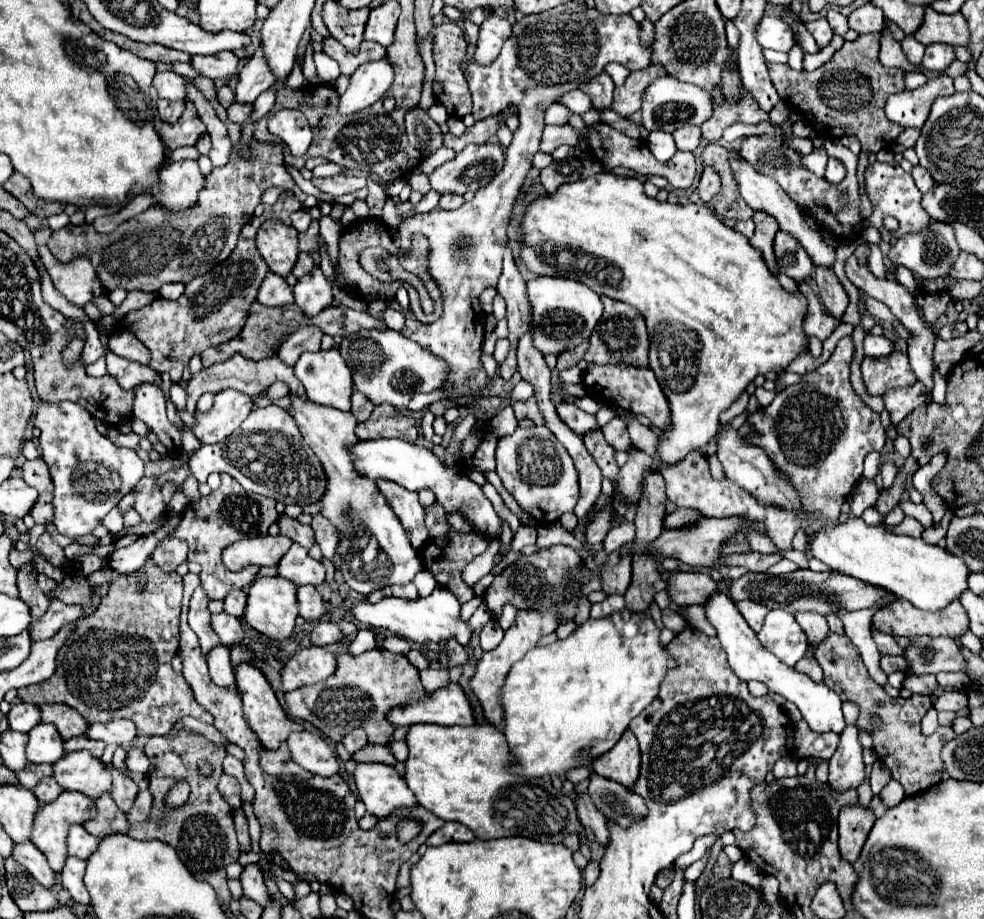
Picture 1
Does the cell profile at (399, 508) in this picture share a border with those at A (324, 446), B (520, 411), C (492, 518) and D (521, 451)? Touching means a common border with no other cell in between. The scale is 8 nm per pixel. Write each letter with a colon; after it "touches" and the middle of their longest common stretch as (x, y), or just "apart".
A: touches (396, 516)
B: apart
C: touches (397, 484)
D: apart

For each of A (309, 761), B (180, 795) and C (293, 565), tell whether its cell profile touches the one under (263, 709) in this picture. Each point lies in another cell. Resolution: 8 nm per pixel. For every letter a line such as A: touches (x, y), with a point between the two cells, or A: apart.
A: touches (294, 732)
B: apart
C: apart

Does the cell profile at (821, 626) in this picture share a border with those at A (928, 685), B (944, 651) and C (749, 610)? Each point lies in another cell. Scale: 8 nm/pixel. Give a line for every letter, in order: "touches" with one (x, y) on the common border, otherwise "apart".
A: apart
B: apart
C: apart

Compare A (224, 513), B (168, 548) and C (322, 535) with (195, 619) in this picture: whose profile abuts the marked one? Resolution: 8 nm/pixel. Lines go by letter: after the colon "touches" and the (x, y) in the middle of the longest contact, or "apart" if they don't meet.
A: touches (205, 591)
B: apart
C: apart

